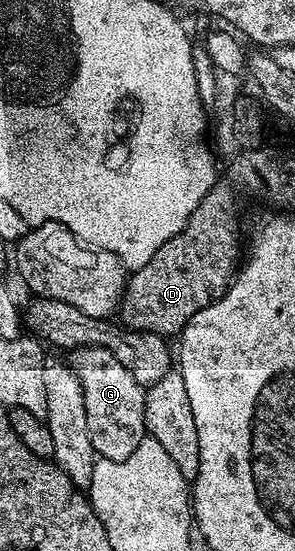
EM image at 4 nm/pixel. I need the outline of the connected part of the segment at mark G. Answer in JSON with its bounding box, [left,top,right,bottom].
[68,347,147,461]

